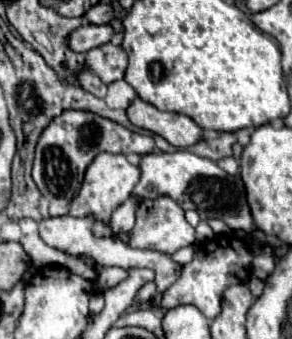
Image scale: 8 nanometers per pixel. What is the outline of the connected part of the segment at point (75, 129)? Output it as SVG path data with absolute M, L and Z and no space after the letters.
M67 110L59 114L47 128L43 130L43 136L37 140L35 148L35 160L33 160L33 180L45 200L49 200L49 214L51 216L63 216L69 212L69 204L79 192L83 184L83 176L91 160L99 152L111 152L111 154L149 154L153 152L155 144L151 136L131 132L129 128L111 122L107 118L95 116L93 112L79 112L79 110Z

